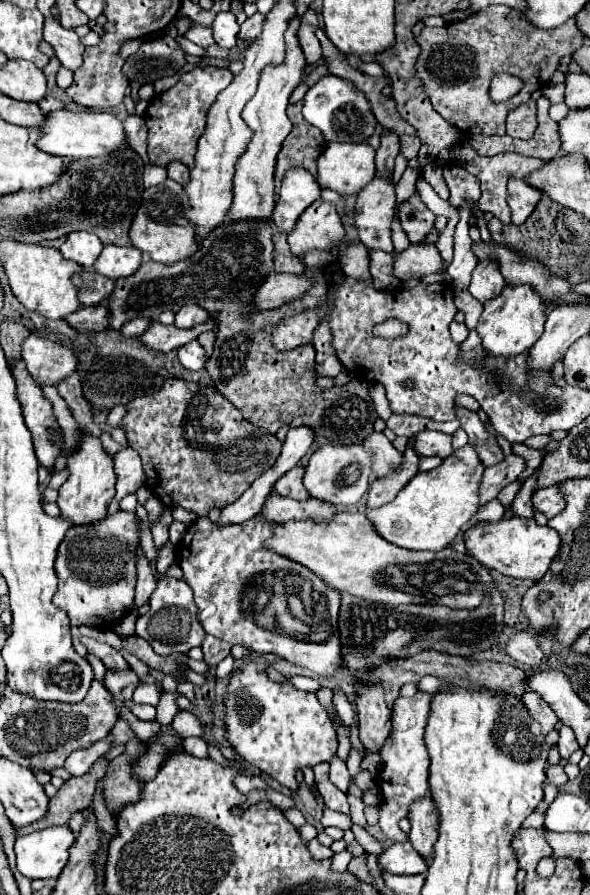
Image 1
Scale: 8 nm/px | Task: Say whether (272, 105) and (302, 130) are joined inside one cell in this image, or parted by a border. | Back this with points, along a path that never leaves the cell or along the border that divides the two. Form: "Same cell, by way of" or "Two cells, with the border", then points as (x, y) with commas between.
Two cells, with the border (276, 201), (274, 197), (274, 173), (281, 146), (292, 130), (292, 122), (287, 114), (287, 108), (290, 106), (290, 103)

